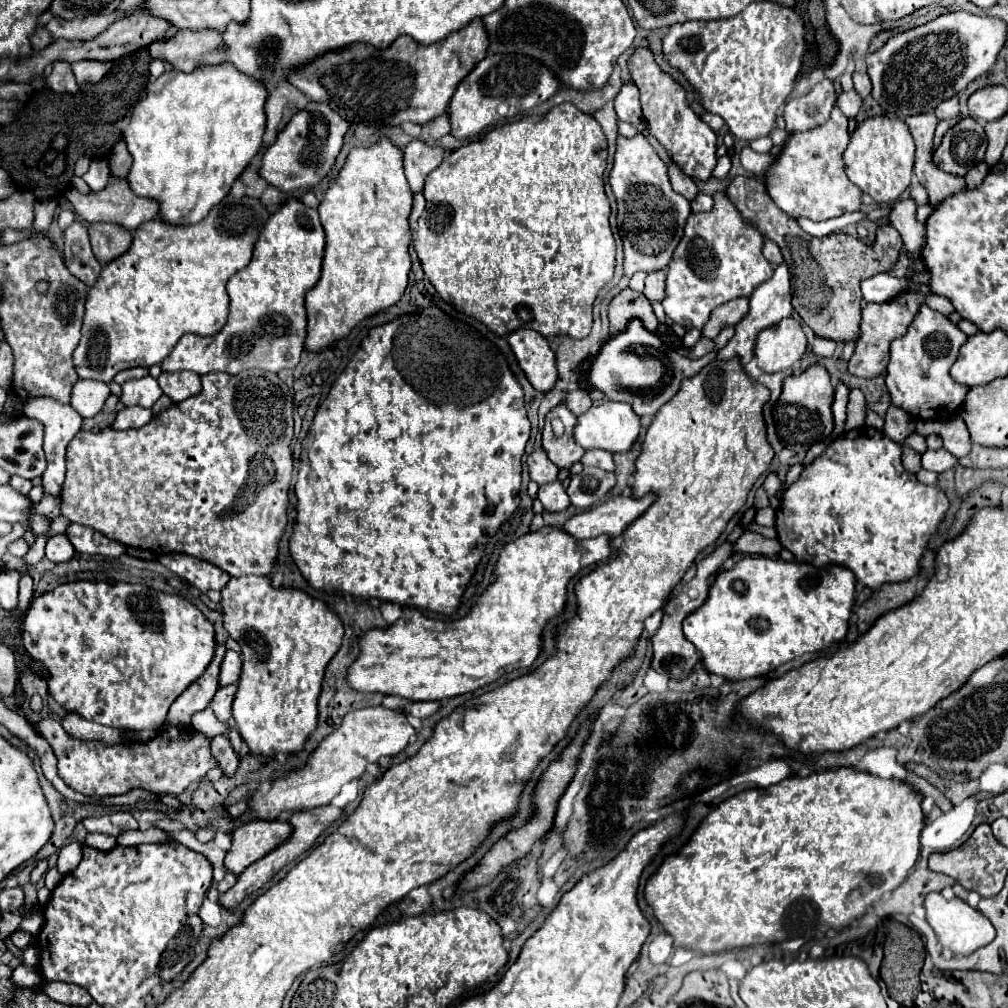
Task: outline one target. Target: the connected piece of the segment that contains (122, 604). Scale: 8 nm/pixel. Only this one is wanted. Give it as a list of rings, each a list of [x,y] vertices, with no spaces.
[[[68,582],[68,584],[60,584],[56,586],[52,592],[44,592],[36,598],[32,598],[32,604],[28,606],[28,612],[24,616],[24,648],[28,650],[28,654],[42,662],[42,666],[48,670],[48,694],[68,712],[80,714],[84,720],[88,722],[98,722],[104,726],[112,726],[118,730],[132,730],[132,732],[140,732],[140,730],[158,730],[168,714],[170,704],[192,684],[196,682],[206,666],[210,664],[210,660],[214,658],[214,650],[216,650],[216,642],[214,642],[214,626],[208,622],[208,618],[188,600],[174,596],[174,594],[154,594],[148,592],[148,586],[142,584],[126,584],[126,582]]]

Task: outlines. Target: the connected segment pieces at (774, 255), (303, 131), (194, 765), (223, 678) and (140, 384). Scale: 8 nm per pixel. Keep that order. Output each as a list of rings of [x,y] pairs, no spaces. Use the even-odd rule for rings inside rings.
[[[766,240],[766,242],[764,242],[762,252],[764,252],[766,260],[768,260],[768,262],[772,262],[772,264],[782,264],[782,262],[784,262],[784,260],[782,260],[782,252],[780,252],[780,248],[778,248],[778,244],[776,244],[776,242],[772,242],[772,240]]]
[[[310,102],[310,108],[304,108],[292,116],[286,128],[278,134],[276,142],[266,148],[262,166],[258,174],[274,188],[282,192],[292,192],[298,188],[314,188],[322,178],[326,178],[340,154],[348,122],[340,118],[328,104]]]
[[[54,718],[38,720],[36,728],[48,740],[58,758],[58,776],[72,790],[84,796],[116,796],[126,794],[132,788],[178,796],[192,782],[200,780],[208,770],[218,766],[210,754],[210,738],[186,728],[162,730],[156,738],[130,746],[106,746],[102,742],[74,740]]]
[[[228,650],[222,660],[222,666],[220,666],[220,686],[228,686],[232,682],[238,682],[240,672],[242,672],[240,654],[234,650]]]
[[[144,376],[140,380],[126,382],[122,386],[122,404],[124,406],[144,406],[152,408],[152,404],[162,396],[162,390],[158,386],[158,380],[152,376]]]

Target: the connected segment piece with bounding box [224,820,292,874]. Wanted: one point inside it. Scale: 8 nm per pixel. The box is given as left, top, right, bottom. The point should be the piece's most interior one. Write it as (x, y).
(250, 842)

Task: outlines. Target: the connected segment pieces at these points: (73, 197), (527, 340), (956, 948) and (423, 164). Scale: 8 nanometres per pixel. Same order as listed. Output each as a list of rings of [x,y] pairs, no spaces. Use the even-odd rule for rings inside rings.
[[[110,178],[110,182],[106,184],[104,190],[90,192],[90,194],[80,194],[76,188],[68,188],[66,198],[74,206],[80,220],[84,220],[88,224],[96,224],[96,222],[120,224],[122,228],[126,228],[130,232],[134,232],[140,224],[144,224],[148,220],[154,220],[156,214],[158,214],[158,202],[150,200],[150,198],[138,198],[130,190],[130,186],[128,186],[128,182],[124,178]]]
[[[516,330],[508,336],[508,344],[534,390],[552,390],[558,374],[554,352],[550,350],[548,340],[536,330]]]
[[[930,892],[930,894],[926,896],[926,900],[924,900],[924,908],[926,908],[926,920],[928,920],[928,924],[932,926],[932,930],[936,932],[940,944],[942,944],[944,948],[950,948],[954,956],[972,954],[974,950],[990,944],[992,938],[996,936],[996,930],[994,930],[994,926],[990,924],[990,920],[988,920],[982,912],[970,908],[970,906],[968,906],[964,900],[960,900],[960,898],[946,900],[946,898],[944,898],[942,894],[938,894],[938,892]]]
[[[414,140],[404,148],[404,172],[412,192],[420,192],[424,188],[426,176],[440,166],[444,154],[446,152],[440,146],[430,146],[420,140]]]

